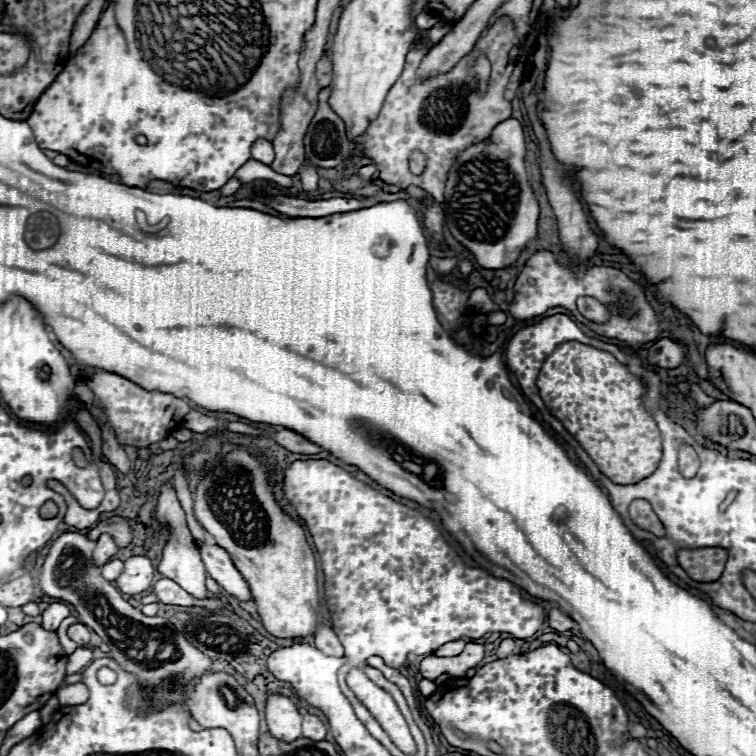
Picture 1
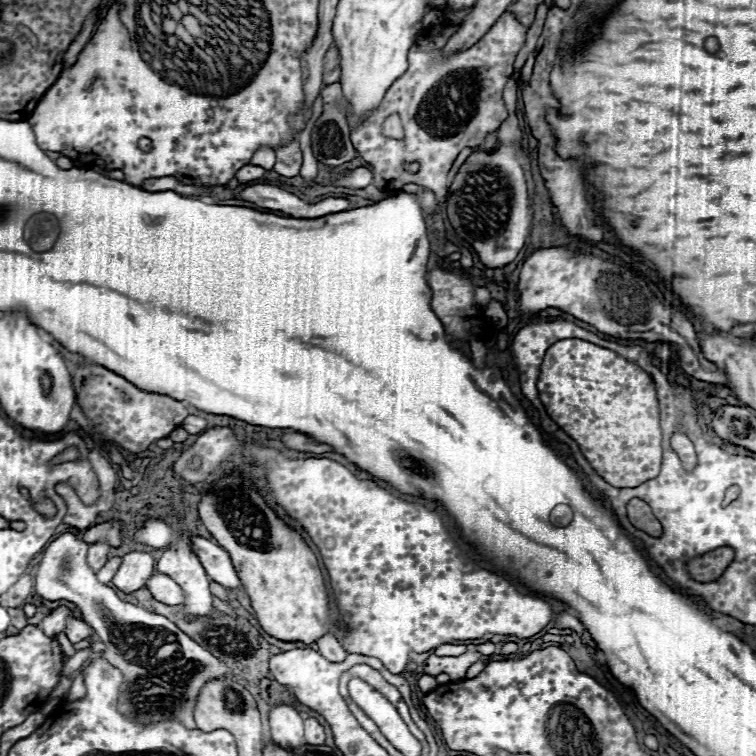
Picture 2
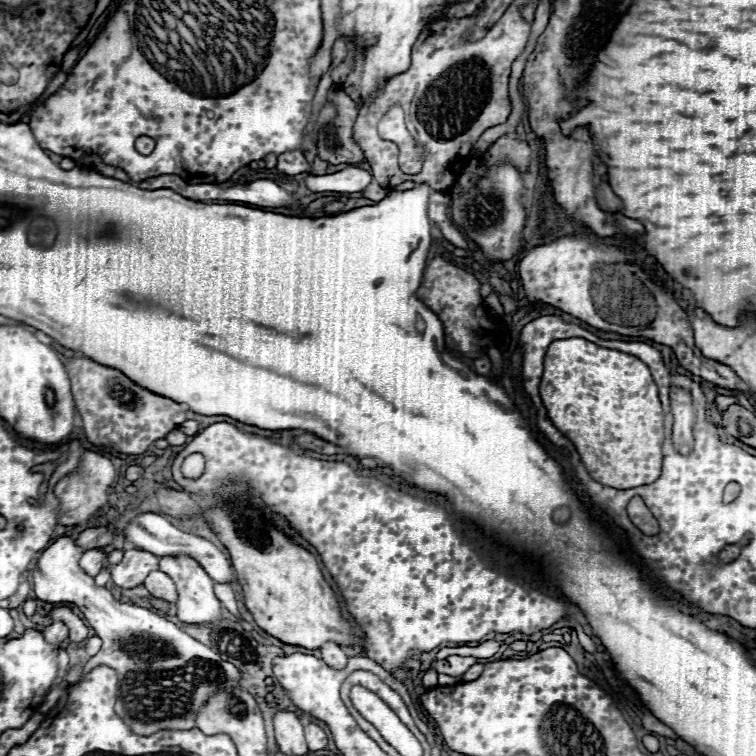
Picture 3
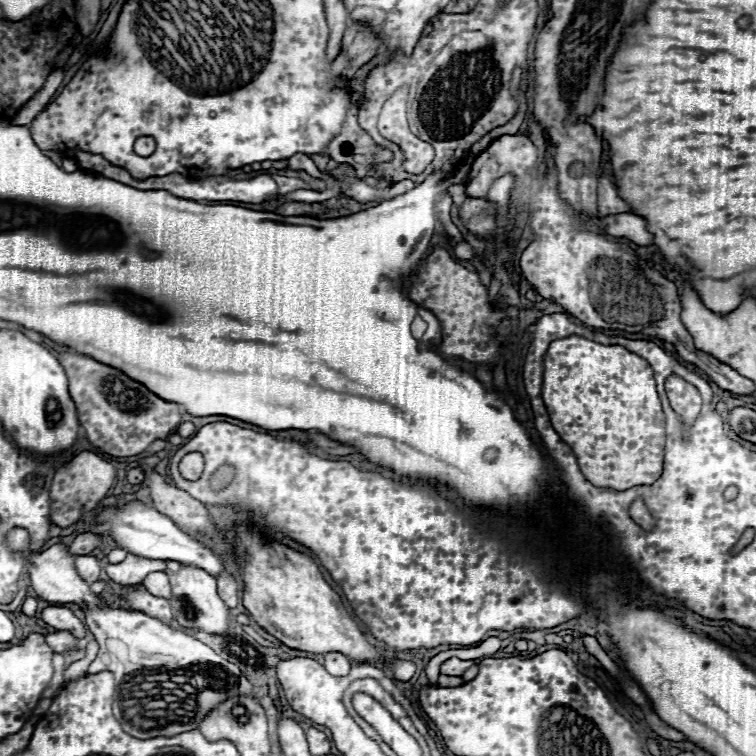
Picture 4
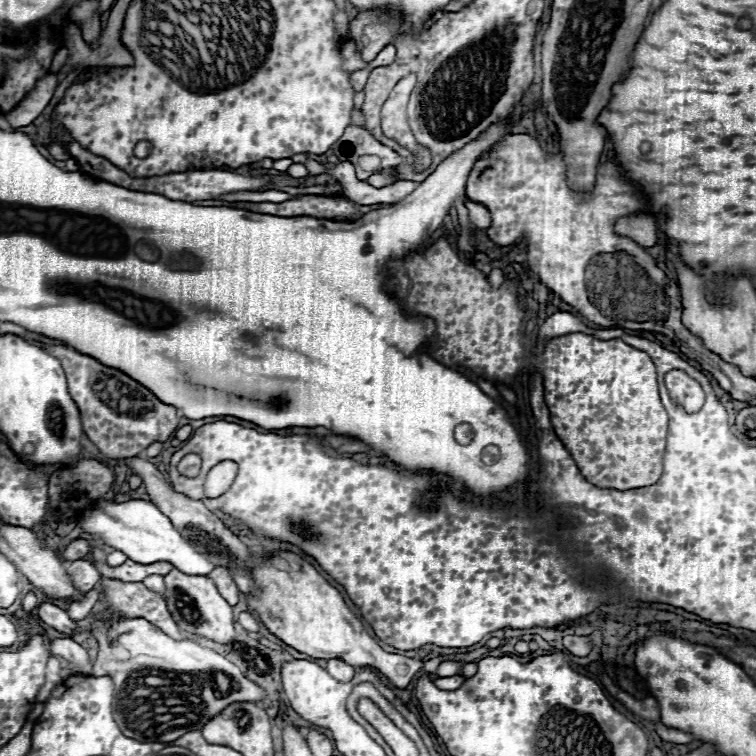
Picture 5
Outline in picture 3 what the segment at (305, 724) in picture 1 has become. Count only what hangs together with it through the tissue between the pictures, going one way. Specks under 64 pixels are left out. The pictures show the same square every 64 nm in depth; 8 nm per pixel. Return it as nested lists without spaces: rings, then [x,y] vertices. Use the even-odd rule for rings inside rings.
[[[310,722],[310,724],[306,726],[306,742],[308,742],[308,748],[310,748],[310,750],[322,750],[322,748],[326,748],[326,744],[328,744],[324,730],[322,730],[320,726],[316,726],[314,722]]]

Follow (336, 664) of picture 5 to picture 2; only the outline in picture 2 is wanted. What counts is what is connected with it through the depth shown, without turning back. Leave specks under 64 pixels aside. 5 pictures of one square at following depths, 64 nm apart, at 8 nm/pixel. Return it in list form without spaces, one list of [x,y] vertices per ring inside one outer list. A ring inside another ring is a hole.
[[[324,634],[316,644],[318,644],[318,652],[332,662],[342,662],[346,658],[346,650],[342,648],[342,644],[334,634]]]

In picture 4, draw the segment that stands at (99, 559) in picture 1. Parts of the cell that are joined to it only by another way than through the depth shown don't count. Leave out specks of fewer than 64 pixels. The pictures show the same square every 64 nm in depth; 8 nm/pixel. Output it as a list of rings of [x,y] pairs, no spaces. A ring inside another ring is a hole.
[[[86,554],[86,556],[78,556],[76,558],[76,570],[78,574],[88,580],[88,582],[94,582],[100,578],[100,560],[94,556],[94,554]]]

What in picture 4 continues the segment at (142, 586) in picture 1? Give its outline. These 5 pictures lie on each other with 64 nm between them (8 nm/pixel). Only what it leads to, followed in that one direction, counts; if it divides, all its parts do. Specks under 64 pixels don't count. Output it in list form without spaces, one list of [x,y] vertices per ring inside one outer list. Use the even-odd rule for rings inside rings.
[[[128,552],[120,564],[106,566],[106,576],[120,586],[132,586],[142,584],[150,572],[162,572],[165,568],[165,561],[146,559]]]

